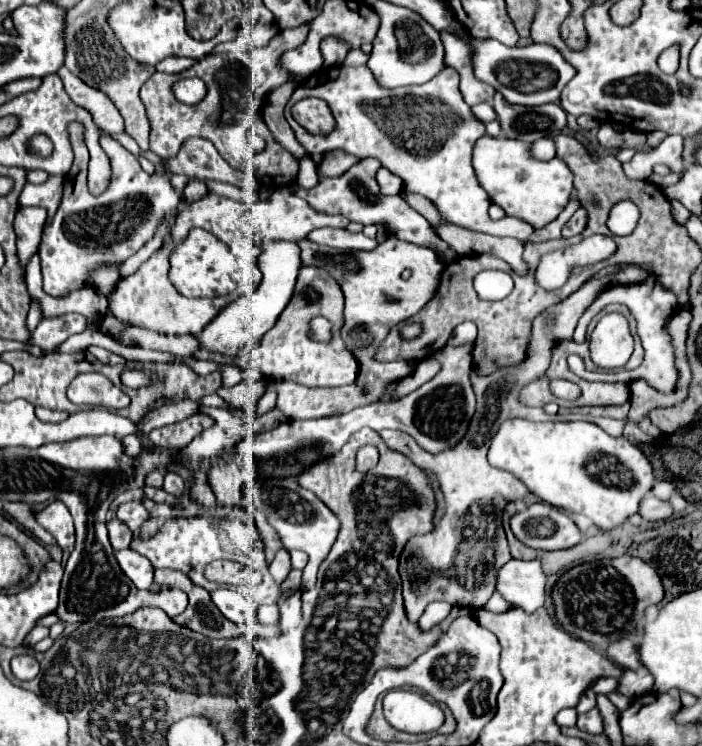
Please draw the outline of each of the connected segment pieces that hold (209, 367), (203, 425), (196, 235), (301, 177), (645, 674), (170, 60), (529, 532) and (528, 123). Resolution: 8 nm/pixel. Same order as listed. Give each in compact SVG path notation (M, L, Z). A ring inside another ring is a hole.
M192 360L192 362L188 362L188 366L190 366L196 374L200 374L200 376L218 370L218 364L216 364L216 362L208 362L208 360Z
M202 412L192 414L192 418L186 418L182 422L176 422L172 426L162 426L156 428L148 434L150 440L154 440L156 446L164 446L164 448L184 448L188 446L196 434L200 434L202 430L210 428L214 424L214 420Z
M194 230L188 234L188 238L176 246L172 252L172 284L188 296L226 296L238 286L238 260L230 252L230 248L220 242L216 236L204 232L204 230Z
M310 154L300 158L300 172L298 172L298 178L296 182L302 186L302 188L314 188L318 184L318 172L316 172L316 164L312 162Z
M626 670L626 674L620 676L618 692L622 692L628 698L638 698L648 694L652 686L654 686L654 678L648 670Z
M170 56L162 60L160 64L156 66L156 70L158 70L158 72L178 74L188 69L188 66L192 66L192 64L194 64L192 58L186 58L186 66L184 66L184 64L182 64L182 57Z
M544 502L532 504L512 516L510 528L522 544L540 550L564 550L582 540L582 532L574 520L564 510Z
M494 94L494 110L502 124L502 134L508 138L520 138L524 142L536 142L548 134L556 134L566 126L566 112L560 104L542 106L514 106L504 96Z

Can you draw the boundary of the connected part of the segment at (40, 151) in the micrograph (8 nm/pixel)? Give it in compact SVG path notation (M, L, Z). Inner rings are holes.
M34 136L30 148L36 156L50 156L52 154L52 142L46 136Z

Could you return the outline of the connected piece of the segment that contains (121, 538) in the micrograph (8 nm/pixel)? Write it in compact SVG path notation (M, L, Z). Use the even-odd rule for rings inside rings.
M112 518L108 524L108 536L110 536L110 544L114 550L124 550L130 546L132 540L132 530L128 530L118 518Z

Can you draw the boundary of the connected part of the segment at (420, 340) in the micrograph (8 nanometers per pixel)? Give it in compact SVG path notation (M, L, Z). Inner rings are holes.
M558 238L558 240L550 240L550 242L540 242L540 244L528 244L524 248L524 256L522 260L528 264L528 274L520 276L516 274L510 264L506 264L504 260L492 256L492 254L480 254L480 256L470 256L470 258L456 258L454 262L450 262L444 272L442 272L442 282L436 290L436 294L432 296L432 300L428 302L428 306L424 306L424 310L420 310L420 314L415 314L411 318L411 322L418 322L422 326L422 332L418 338L414 340L406 340L399 334L400 328L408 321L400 323L390 330L384 344L379 346L376 353L376 360L380 362L391 362L395 360L412 360L412 362L420 362L424 358L430 358L432 354L436 354L438 350L444 348L448 336L452 334L452 330L462 324L464 320L472 320L478 326L478 338L476 338L476 346L472 352L472 364L480 374L490 374L492 370L496 370L496 366L512 366L516 362L524 360L526 354L526 346L528 346L528 338L530 338L530 326L532 320L536 318L536 314L540 314L542 310L546 310L548 306L564 300L568 294L574 292L574 288L580 288L586 280L588 280L588 268L580 268L574 278L568 280L568 284L560 290L552 290L546 292L544 288L536 286L534 280L534 270L538 266L538 260L542 254L556 250L560 246L570 244L570 240L566 238ZM488 268L498 268L508 272L516 286L514 292L500 300L500 302L484 302L476 296L474 288L472 288L472 278Z

